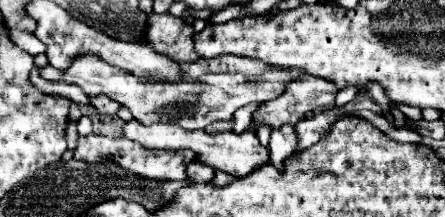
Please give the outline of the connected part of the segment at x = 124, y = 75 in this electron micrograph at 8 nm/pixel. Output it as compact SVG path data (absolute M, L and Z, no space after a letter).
M80 56L64 72L52 68L50 64L40 66L38 70L44 80L62 80L68 84L76 84L88 96L96 96L96 94L110 96L112 100L126 106L132 112L134 120L142 122L144 126L156 124L156 122L174 122L186 130L206 128L208 124L212 124L216 120L230 120L238 108L242 108L250 102L262 104L262 102L274 100L284 92L288 82L292 82L304 74L302 70L294 68L294 70L286 70L286 72L272 70L264 76L254 76L254 78L246 78L242 74L208 74L208 76L202 76L202 80L180 82L180 84L160 84L160 82L152 82L152 80L140 80L140 78L132 76L130 72L124 72L116 66L110 66L102 60L98 60L96 56Z

